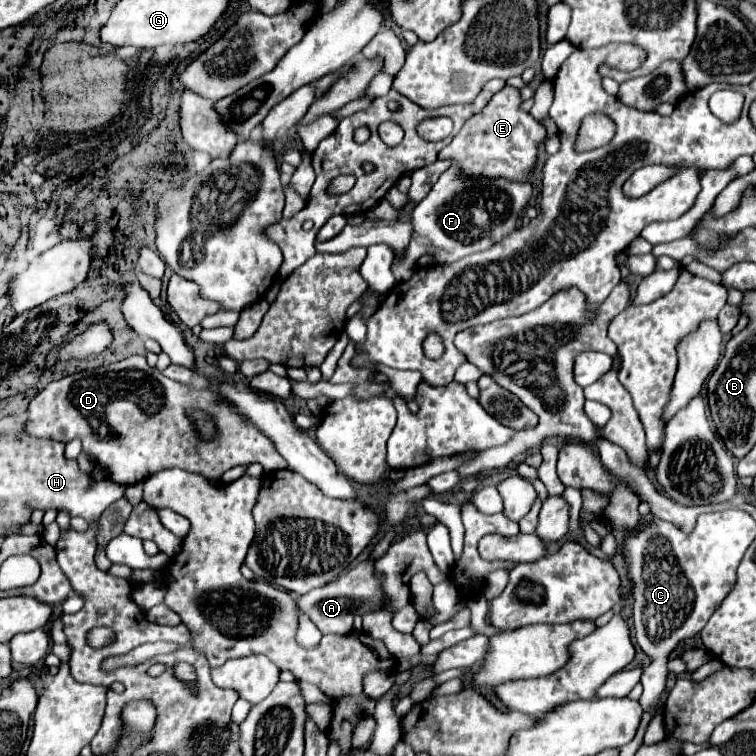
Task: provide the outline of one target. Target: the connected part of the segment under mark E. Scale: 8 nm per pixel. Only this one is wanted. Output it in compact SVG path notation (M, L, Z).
M506 85L478 115L464 123L452 143L438 153L438 159L454 161L466 179L502 177L508 181L530 181L538 163L538 145L546 137L546 129L528 111L522 111L520 105L520 89Z

